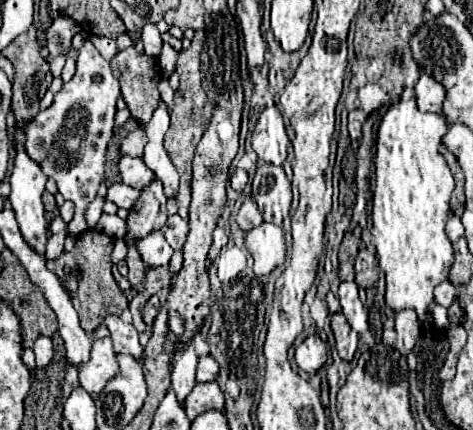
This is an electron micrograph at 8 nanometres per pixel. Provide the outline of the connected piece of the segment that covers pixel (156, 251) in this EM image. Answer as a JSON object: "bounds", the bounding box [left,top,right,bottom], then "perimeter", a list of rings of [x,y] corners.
{"bounds":[133,230,173,266],"perimeter":[[[153,230],[147,238],[133,240],[133,244],[147,266],[165,266],[173,256],[173,250],[171,246],[167,246],[167,240],[163,238],[161,230]]]}

